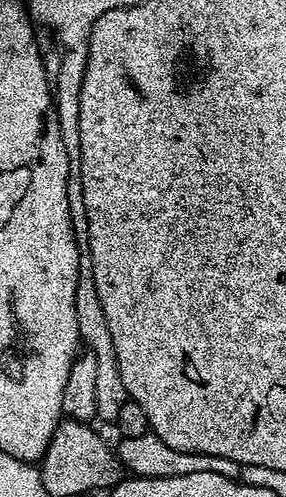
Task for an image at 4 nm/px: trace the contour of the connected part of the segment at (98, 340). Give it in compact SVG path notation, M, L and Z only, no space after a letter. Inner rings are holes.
M67 118L67 126L61 132L61 140L65 144L65 152L69 156L69 180L67 181L67 199L69 200L69 216L73 224L73 232L79 249L79 275L77 276L77 292L75 307L77 308L77 328L82 345L93 356L97 356L97 412L98 421L113 424L121 413L121 404L128 402L125 383L121 381L121 372L117 368L117 356L113 352L113 336L109 336L109 324L105 324L105 311L101 308L101 296L97 296L97 284L93 280L93 260L89 248L89 224L85 216L85 200L81 188L81 148L79 147L79 121Z

